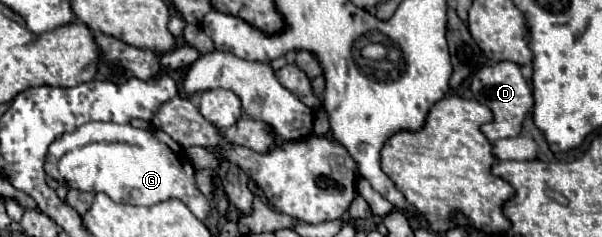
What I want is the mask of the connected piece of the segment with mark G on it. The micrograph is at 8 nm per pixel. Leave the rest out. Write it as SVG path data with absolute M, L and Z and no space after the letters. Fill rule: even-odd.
M91 121L73 133L55 139L47 151L45 173L59 185L87 193L105 193L115 203L157 205L167 199L179 199L191 207L197 219L211 213L207 199L195 183L195 169L183 147L159 129L135 129L131 125Z

